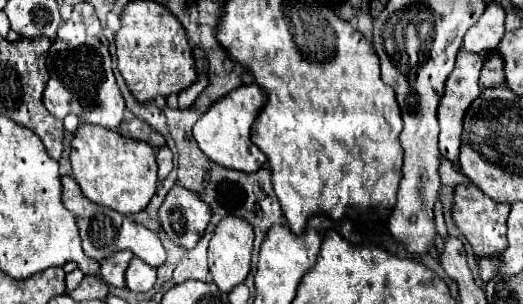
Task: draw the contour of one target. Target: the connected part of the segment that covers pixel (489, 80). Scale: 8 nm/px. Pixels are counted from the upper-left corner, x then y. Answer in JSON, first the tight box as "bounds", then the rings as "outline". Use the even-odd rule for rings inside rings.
{"bounds":[480,57,506,89],"outline":[[[492,57],[484,63],[482,67],[482,75],[480,75],[480,89],[486,89],[486,87],[498,87],[506,81],[506,75],[504,75],[504,59],[498,59],[498,57]]]}

